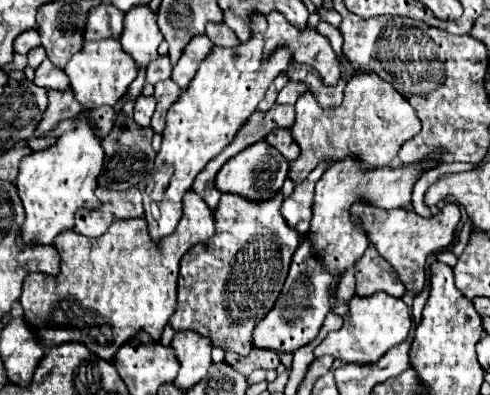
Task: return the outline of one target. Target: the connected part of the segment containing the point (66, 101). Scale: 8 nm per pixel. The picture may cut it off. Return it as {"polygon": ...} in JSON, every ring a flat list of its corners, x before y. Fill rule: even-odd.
{"polygon":[[68,88,66,92,54,92,54,90,48,90,48,108,44,112,44,118,42,122,38,124,34,136,40,138,44,132,52,130,60,120,66,120,66,118,72,118,80,112,80,104,72,92,72,88]]}

